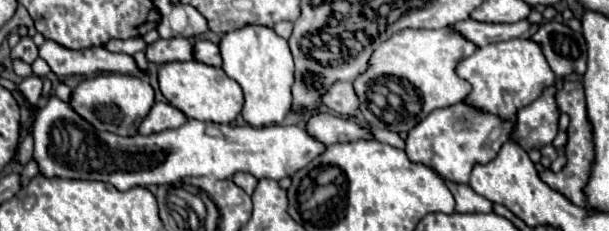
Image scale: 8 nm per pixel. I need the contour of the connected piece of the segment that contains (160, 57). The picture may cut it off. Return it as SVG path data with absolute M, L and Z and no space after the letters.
M181 36L169 40L157 40L145 48L145 56L157 68L169 62L189 62L193 60L193 44L191 40Z

